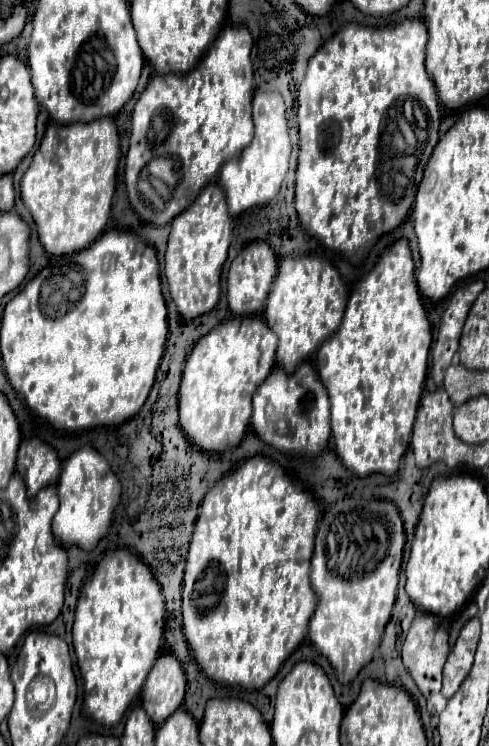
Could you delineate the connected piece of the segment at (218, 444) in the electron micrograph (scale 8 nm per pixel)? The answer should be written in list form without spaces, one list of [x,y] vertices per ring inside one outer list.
[[[240,316],[228,322],[218,324],[204,340],[200,340],[184,364],[184,374],[180,382],[180,398],[178,398],[178,426],[200,450],[224,454],[228,448],[236,448],[248,432],[250,416],[252,416],[252,396],[258,386],[268,378],[272,368],[276,366],[276,334],[254,316]]]

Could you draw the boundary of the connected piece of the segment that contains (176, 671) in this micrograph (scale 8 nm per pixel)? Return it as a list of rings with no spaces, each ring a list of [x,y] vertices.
[[[162,654],[142,688],[142,708],[150,720],[160,726],[170,714],[174,714],[186,692],[186,676],[180,662],[172,654]]]

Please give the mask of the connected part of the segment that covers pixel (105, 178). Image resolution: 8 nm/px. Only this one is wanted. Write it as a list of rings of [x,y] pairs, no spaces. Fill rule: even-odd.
[[[112,118],[90,124],[50,124],[22,178],[22,200],[30,210],[38,238],[52,256],[74,254],[90,246],[106,228],[116,188],[118,130]]]

